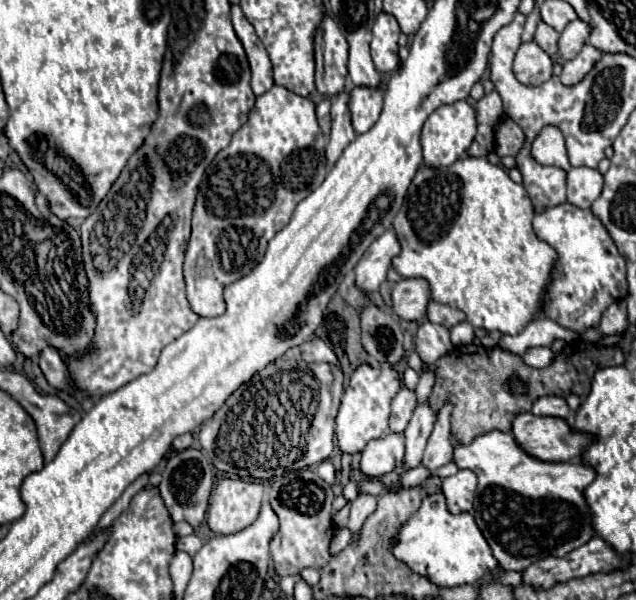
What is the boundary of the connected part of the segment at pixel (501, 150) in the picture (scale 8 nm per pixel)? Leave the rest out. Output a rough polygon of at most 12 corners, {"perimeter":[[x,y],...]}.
{"perimeter":[[505,117],[495,133],[499,157],[517,155],[523,131]]}

